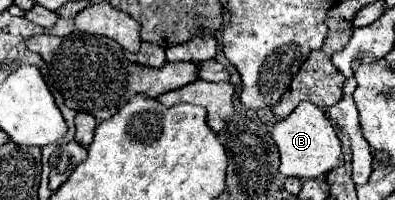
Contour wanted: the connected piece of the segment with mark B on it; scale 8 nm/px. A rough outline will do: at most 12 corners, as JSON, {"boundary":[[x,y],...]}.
{"boundary":[[301,102],[271,126],[283,176],[309,180],[343,164],[325,112]]}

